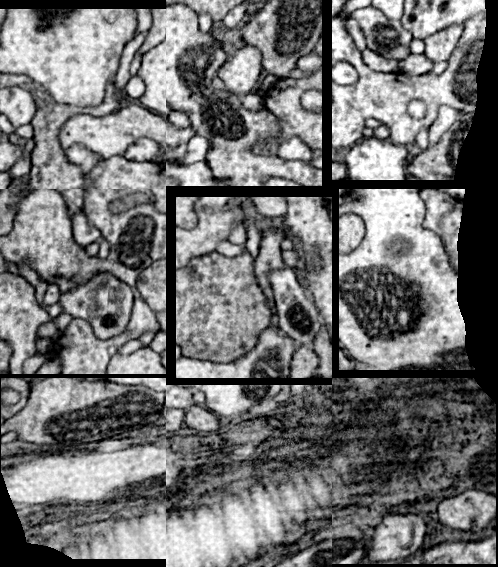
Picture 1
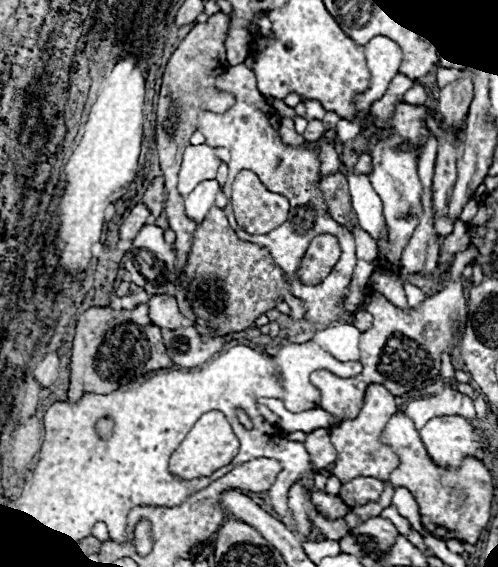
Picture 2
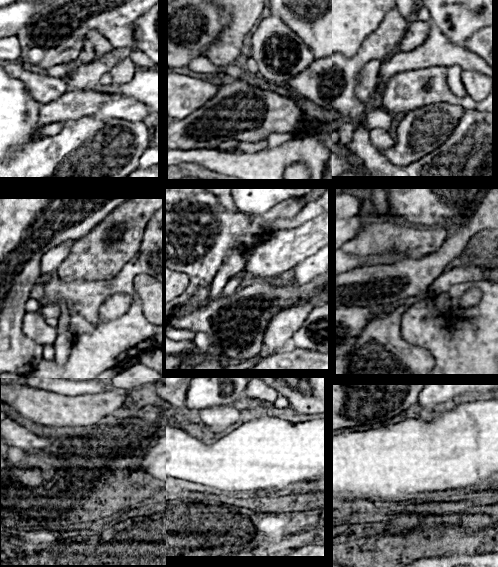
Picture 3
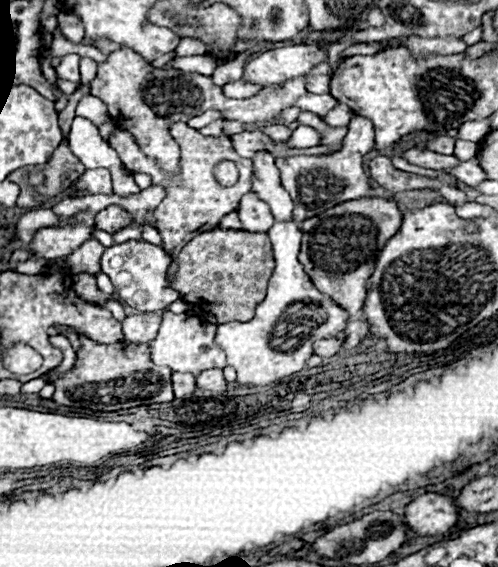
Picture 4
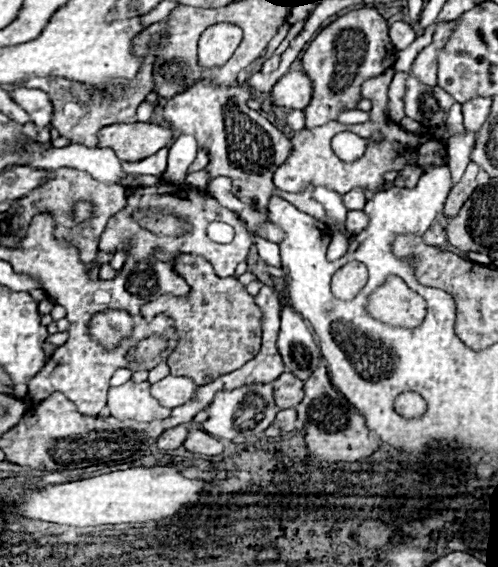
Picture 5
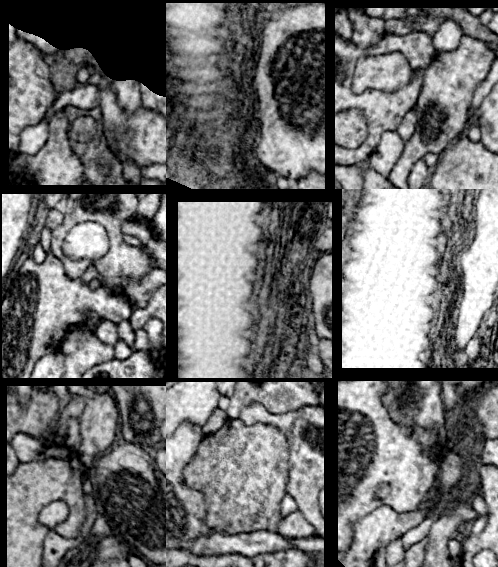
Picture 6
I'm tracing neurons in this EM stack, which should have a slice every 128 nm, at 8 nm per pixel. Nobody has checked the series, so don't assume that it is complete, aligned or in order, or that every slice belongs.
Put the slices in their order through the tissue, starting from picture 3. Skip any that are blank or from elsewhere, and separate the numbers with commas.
3, 2, 5, 1, 6, 4

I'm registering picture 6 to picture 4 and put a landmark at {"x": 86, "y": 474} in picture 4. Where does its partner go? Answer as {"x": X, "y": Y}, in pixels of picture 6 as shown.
{"x": 455, "y": 253}

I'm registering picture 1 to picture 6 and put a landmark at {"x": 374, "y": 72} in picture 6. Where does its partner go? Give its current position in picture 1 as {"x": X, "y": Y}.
{"x": 123, "y": 198}

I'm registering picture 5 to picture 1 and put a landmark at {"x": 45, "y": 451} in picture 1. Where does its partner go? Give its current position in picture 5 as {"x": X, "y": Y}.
{"x": 36, "y": 472}

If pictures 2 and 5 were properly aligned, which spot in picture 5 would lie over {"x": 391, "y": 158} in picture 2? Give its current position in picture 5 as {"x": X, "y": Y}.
{"x": 59, "y": 228}

